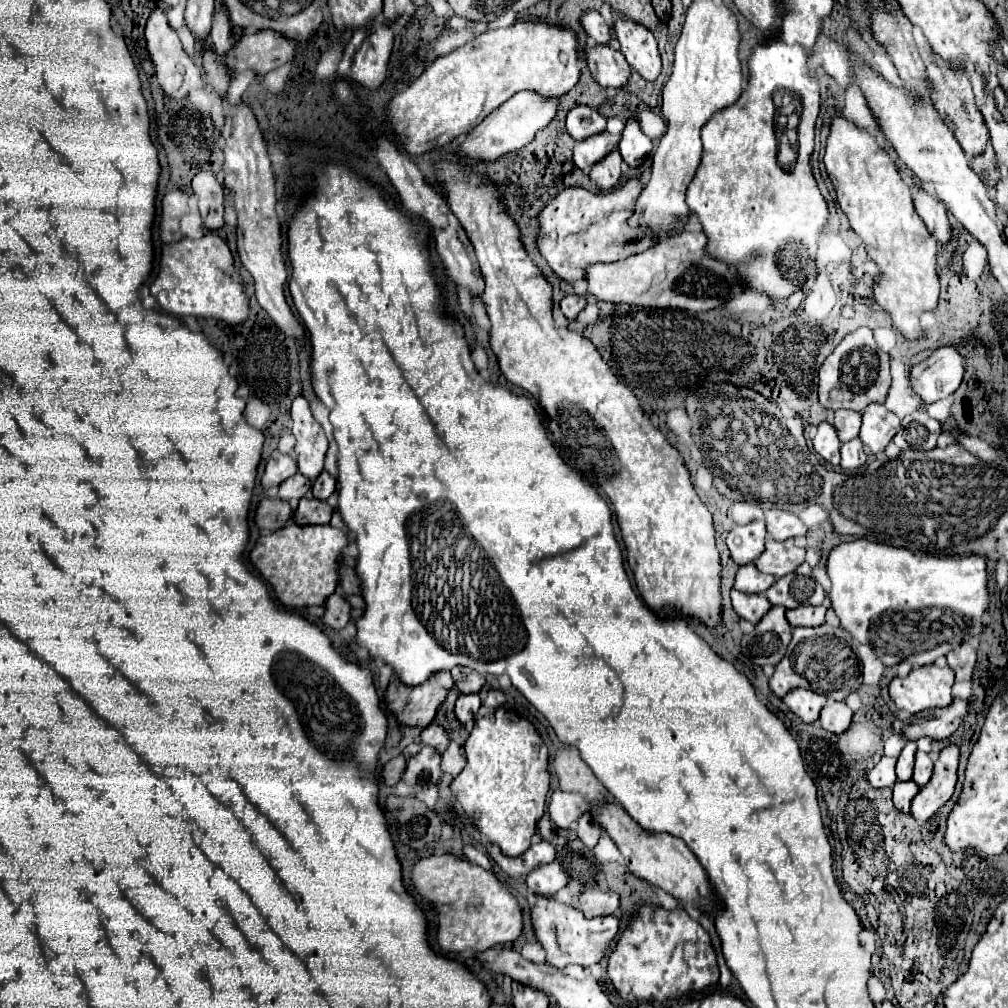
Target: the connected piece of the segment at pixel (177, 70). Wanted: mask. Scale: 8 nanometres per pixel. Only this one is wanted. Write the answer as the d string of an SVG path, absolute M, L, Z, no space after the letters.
M152 10L148 22L146 22L146 50L150 52L152 64L156 68L156 78L160 88L164 90L166 96L170 96L172 100L184 100L192 90L202 86L202 74L200 68L192 62L192 58L188 58L182 50L182 44L178 40L178 34L168 26L166 16L162 10Z

